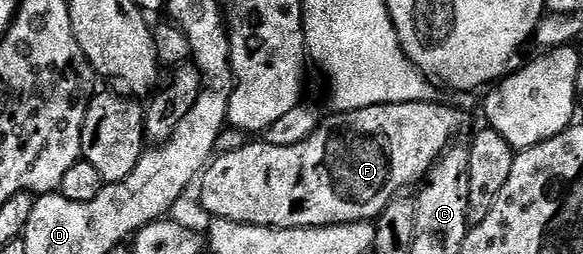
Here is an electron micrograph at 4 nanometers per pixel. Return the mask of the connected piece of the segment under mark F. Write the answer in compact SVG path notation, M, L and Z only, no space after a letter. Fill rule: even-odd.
M434 100L418 101L417 103L389 103L388 105L374 105L373 107L365 107L358 109L352 113L335 113L332 121L327 121L318 126L315 132L310 133L301 143L293 143L289 147L281 147L280 145L271 145L265 139L255 139L250 143L244 143L238 149L234 149L232 153L225 153L216 156L210 162L206 171L202 174L201 201L204 203L205 209L211 213L212 218L220 217L221 219L229 219L237 223L245 223L246 225L260 225L261 227L269 227L270 229L316 229L317 227L325 227L333 225L342 227L349 223L357 223L358 221L374 222L387 209L387 206L400 196L410 185L418 186L434 168L439 158L456 140L454 138L467 125L467 117L459 109L454 109L451 105L435 105Z

